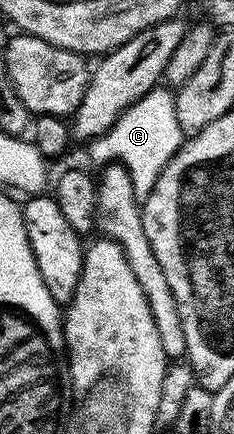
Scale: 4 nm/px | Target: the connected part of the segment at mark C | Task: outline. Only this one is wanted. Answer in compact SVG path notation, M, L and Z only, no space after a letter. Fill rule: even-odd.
M159 85L144 97L134 102L122 115L119 115L112 129L91 140L91 157L98 165L119 162L129 169L133 191L138 201L146 200L152 191L164 165L175 155L184 142L184 136L176 118L175 94L165 86Z

